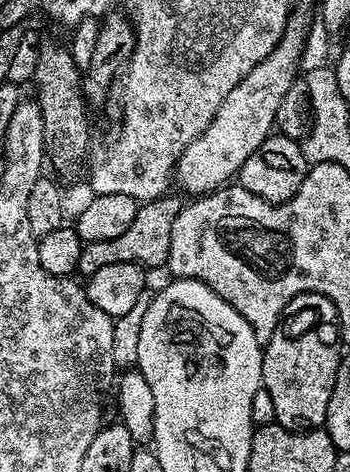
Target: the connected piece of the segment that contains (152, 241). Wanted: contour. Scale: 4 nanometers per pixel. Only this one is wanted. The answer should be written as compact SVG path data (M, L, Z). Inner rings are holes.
M167 193L160 199L152 199L141 204L132 220L132 225L120 233L120 237L111 237L109 241L92 241L83 246L78 261L77 274L89 277L104 269L104 265L120 265L121 263L141 263L143 268L167 266L169 257L169 241L172 239L172 223L183 209L183 200L178 200L173 193Z

